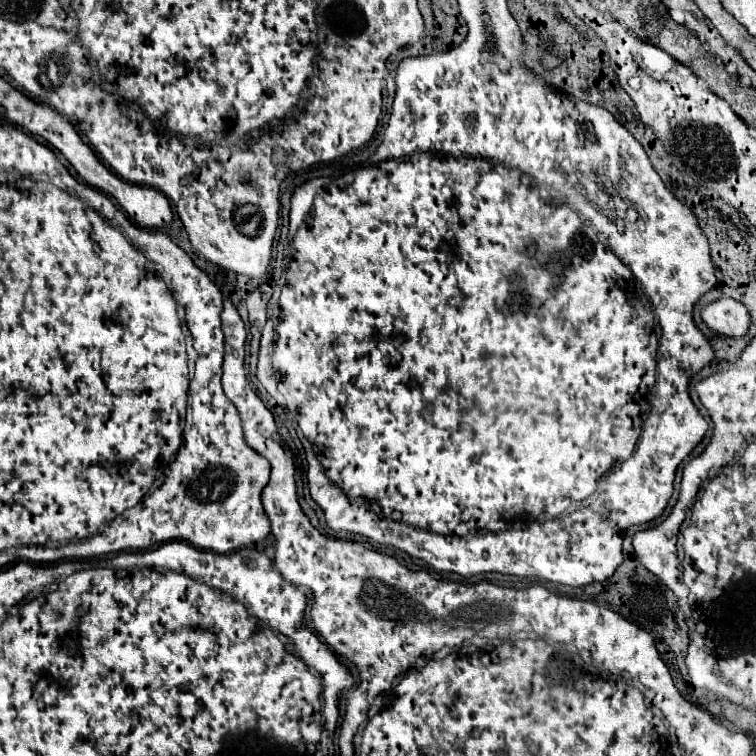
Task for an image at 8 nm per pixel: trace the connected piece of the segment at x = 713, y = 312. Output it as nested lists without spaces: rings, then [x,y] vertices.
[[[722,297],[702,309],[702,321],[720,335],[742,337],[748,331],[750,315],[740,301]]]

